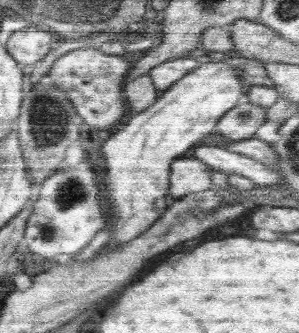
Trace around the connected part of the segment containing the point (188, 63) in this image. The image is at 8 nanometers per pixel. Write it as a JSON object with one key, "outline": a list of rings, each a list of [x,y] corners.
{"outline":[[[204,53],[187,55],[156,65],[154,69],[150,69],[149,76],[157,90],[166,91],[168,87],[182,79],[187,73],[209,62],[209,57]]]}

